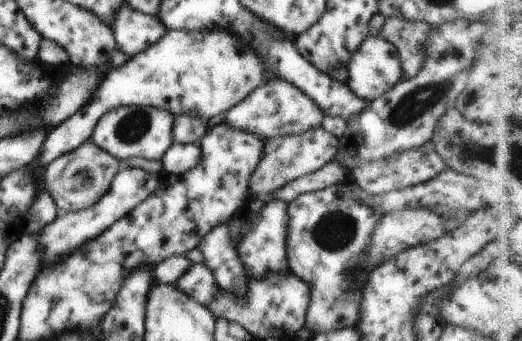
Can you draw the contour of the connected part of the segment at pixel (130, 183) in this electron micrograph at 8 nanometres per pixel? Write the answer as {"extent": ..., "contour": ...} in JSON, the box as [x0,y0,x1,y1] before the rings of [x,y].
{"extent":[39,166,162,264],"contour":[[[124,166],[120,172],[113,178],[109,191],[103,198],[101,198],[94,206],[81,210],[81,212],[60,212],[54,222],[47,224],[39,234],[41,238],[41,244],[45,246],[45,258],[43,258],[43,264],[57,264],[57,256],[65,254],[65,252],[71,252],[71,250],[77,250],[77,246],[81,246],[83,242],[91,242],[93,238],[97,238],[99,234],[103,234],[105,230],[108,230],[117,222],[129,214],[137,204],[140,204],[149,197],[149,194],[153,190],[157,189],[157,184],[162,174],[155,176],[155,174],[149,174],[141,168],[129,168]]]}

